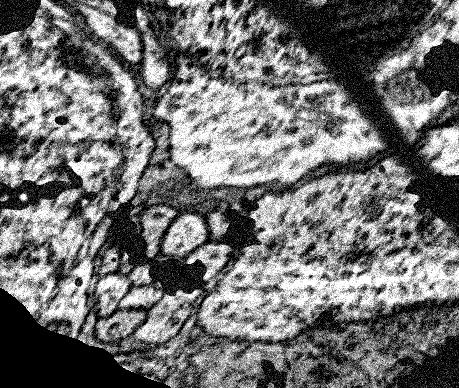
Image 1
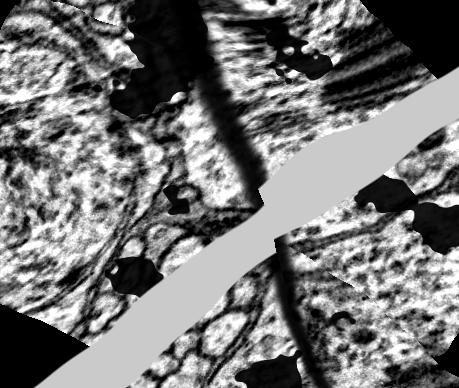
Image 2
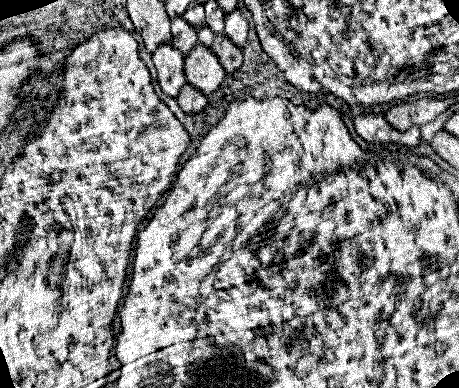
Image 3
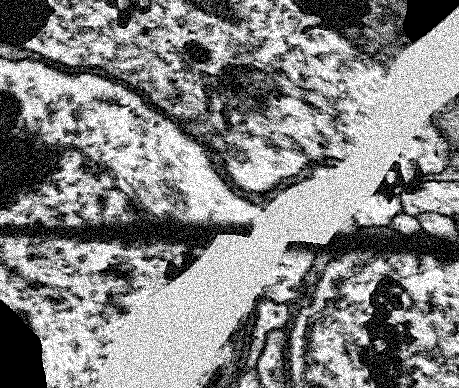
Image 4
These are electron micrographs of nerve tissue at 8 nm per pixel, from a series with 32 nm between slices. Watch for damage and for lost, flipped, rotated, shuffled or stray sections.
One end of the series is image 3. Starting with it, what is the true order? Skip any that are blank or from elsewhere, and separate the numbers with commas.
3, 1, 2, 4

